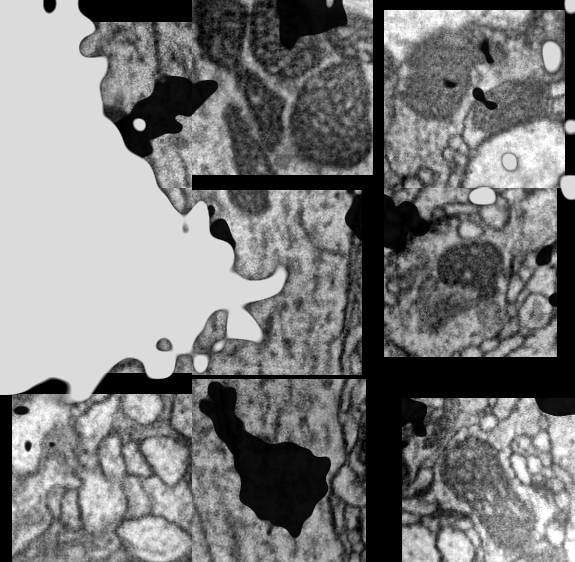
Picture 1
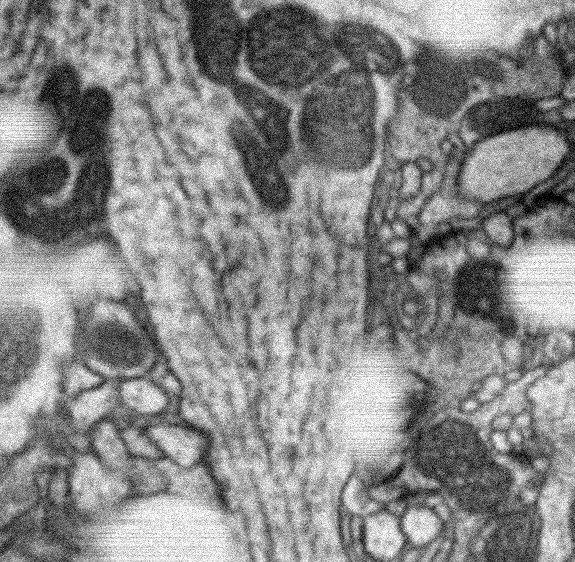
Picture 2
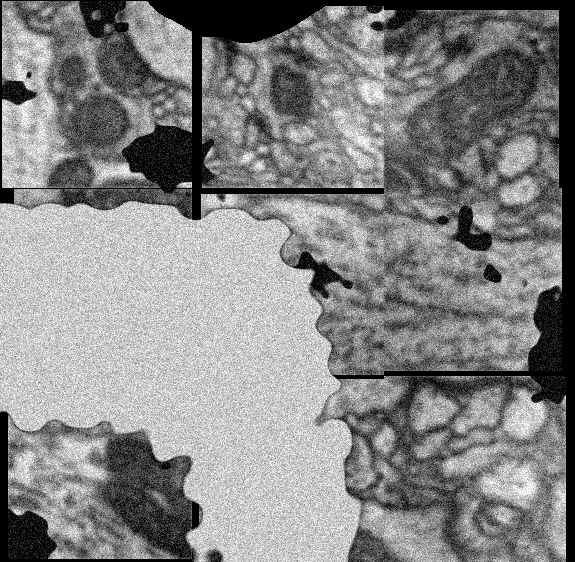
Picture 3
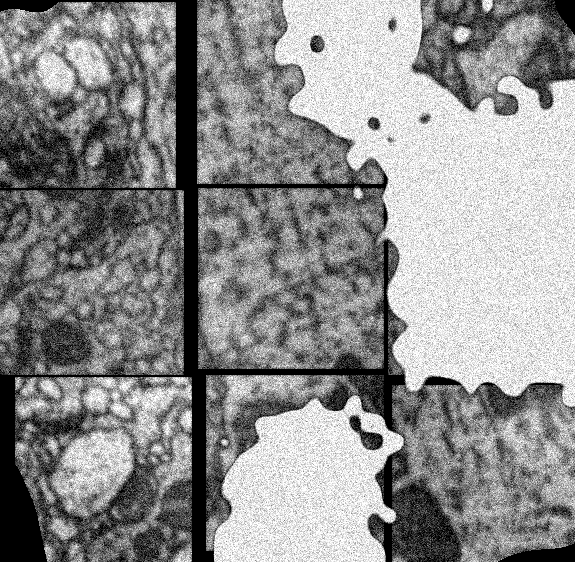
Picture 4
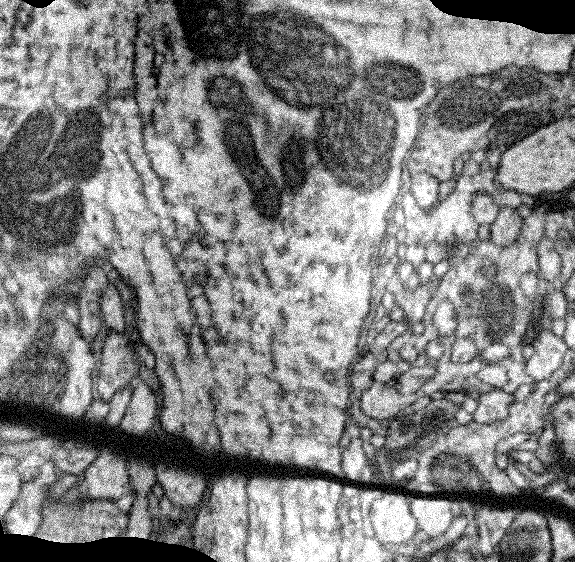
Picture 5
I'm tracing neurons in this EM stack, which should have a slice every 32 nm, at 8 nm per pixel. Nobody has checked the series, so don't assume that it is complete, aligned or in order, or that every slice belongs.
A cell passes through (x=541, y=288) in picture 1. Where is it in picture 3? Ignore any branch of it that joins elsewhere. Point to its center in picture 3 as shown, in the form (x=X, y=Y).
(x=317, y=46)

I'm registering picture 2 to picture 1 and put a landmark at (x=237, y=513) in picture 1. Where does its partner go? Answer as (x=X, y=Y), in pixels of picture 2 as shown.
(x=271, y=515)

